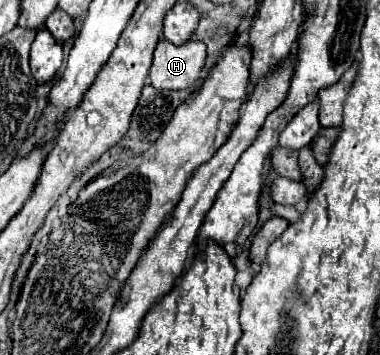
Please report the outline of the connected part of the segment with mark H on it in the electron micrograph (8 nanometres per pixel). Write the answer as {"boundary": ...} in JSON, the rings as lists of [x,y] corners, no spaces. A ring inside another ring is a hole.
{"boundary":[[[160,40],[154,50],[150,68],[150,84],[158,90],[182,90],[194,86],[206,64],[206,44],[188,40],[174,46],[170,40]]]}

